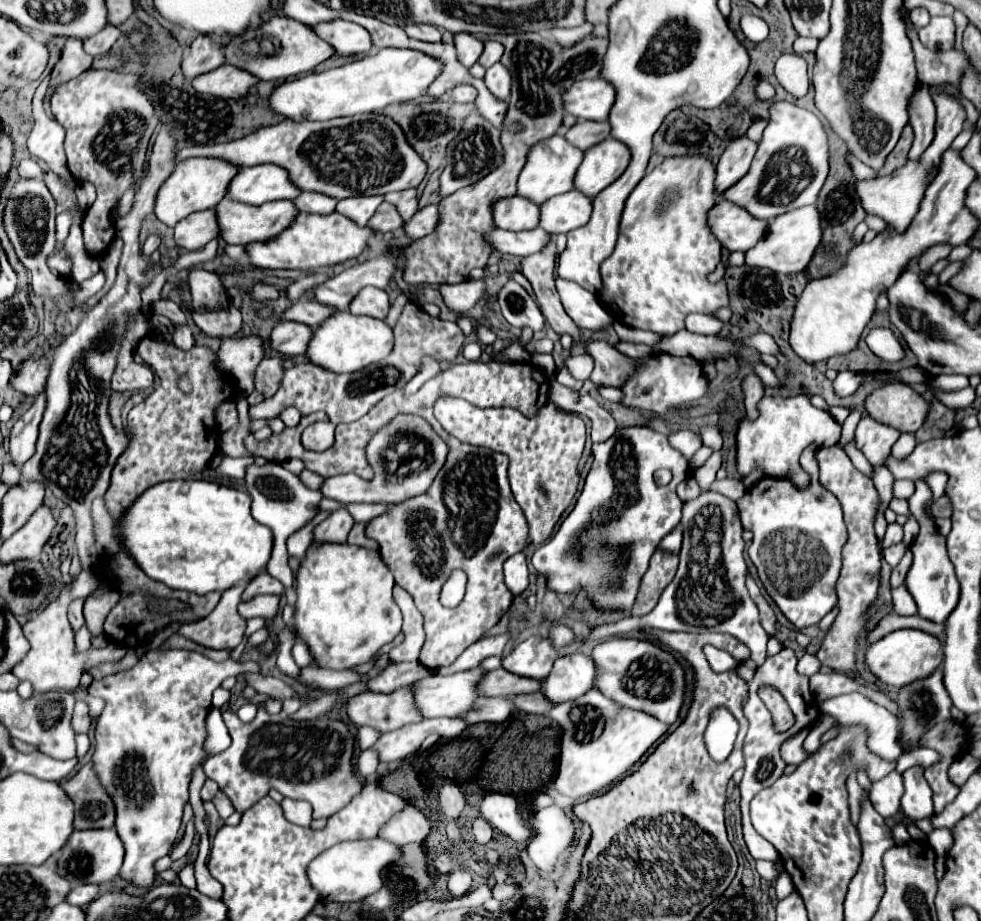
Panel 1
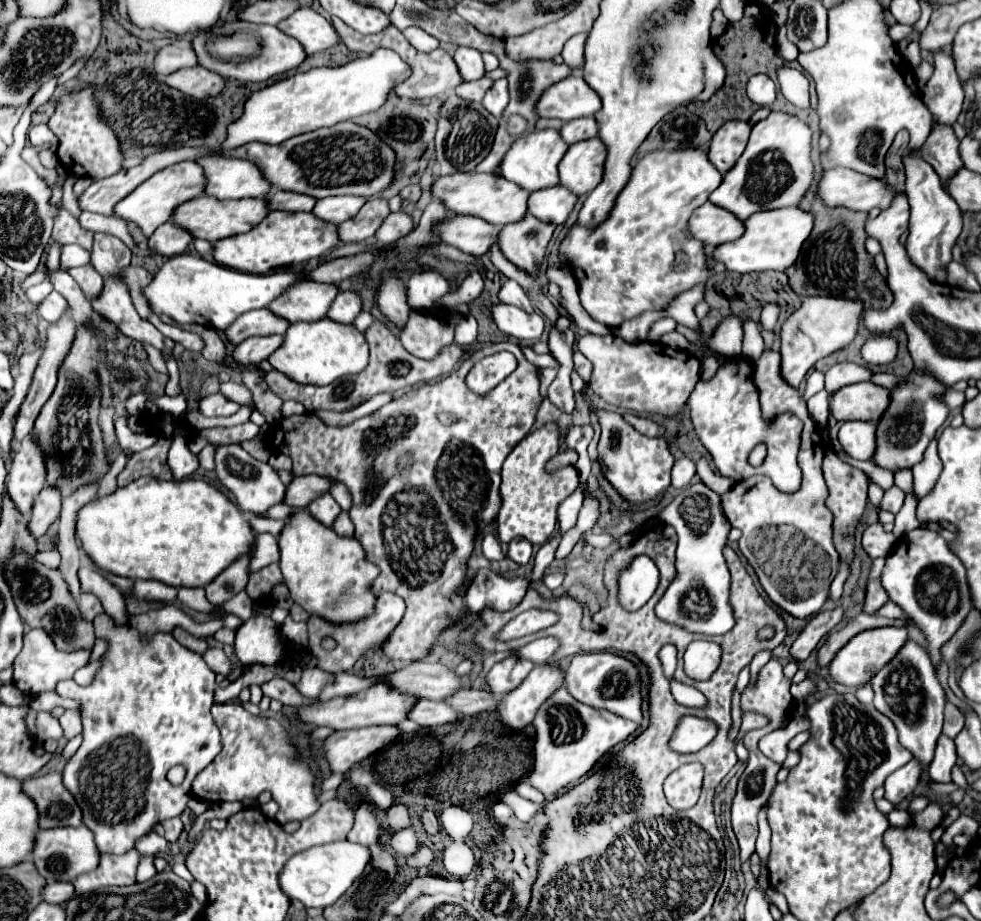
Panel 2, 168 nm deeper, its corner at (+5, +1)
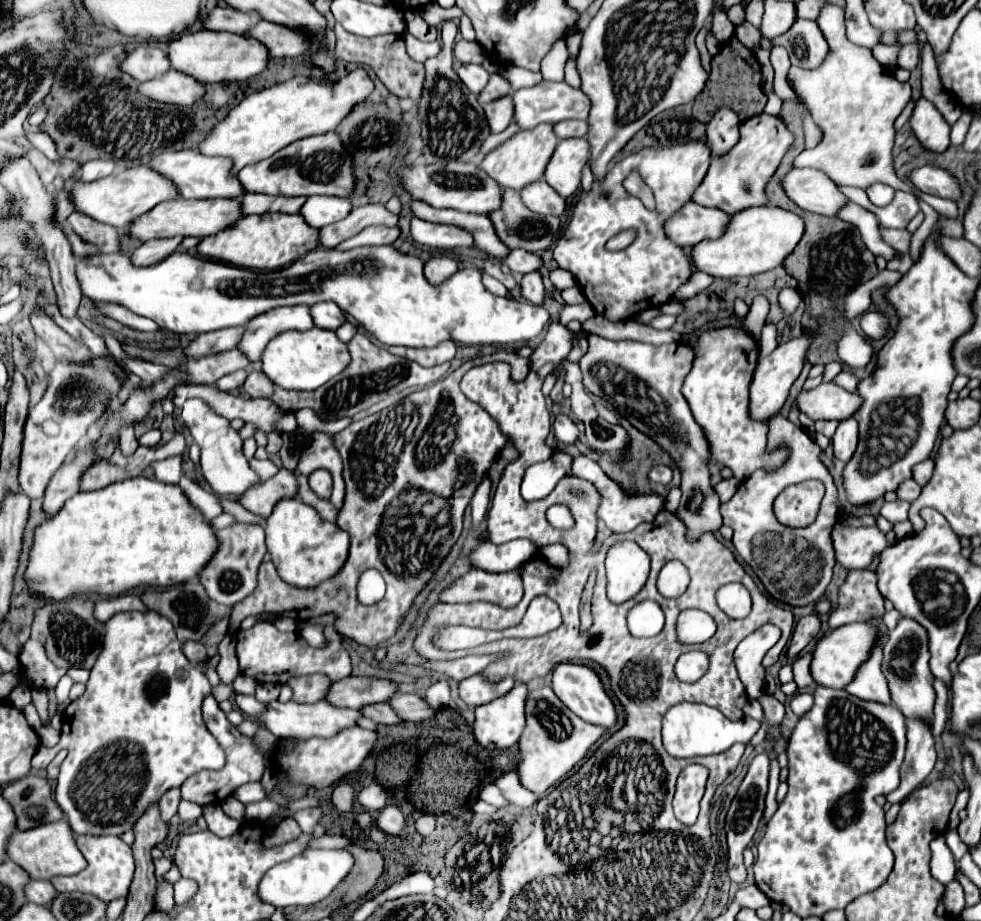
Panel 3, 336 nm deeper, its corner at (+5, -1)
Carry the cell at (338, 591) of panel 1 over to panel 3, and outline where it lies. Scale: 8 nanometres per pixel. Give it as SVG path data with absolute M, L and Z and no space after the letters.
M299 498L281 500L265 526L267 550L279 576L295 588L317 588L321 582L335 576L349 556L349 536L339 526L321 520L317 510Z

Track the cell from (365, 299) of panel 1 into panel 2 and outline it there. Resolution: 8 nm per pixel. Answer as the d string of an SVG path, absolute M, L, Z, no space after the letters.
M339 292L339 296L329 306L327 318L339 324L351 324L361 312L361 300L357 292Z

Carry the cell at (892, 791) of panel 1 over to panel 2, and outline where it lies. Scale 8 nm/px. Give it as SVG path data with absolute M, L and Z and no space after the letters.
M917 760L907 762L899 770L895 770L885 782L885 798L895 806L901 804L919 786L921 774L923 774L923 768L917 764Z

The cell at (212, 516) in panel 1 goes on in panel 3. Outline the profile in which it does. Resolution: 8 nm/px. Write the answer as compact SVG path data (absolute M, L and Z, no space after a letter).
M137 476L95 492L79 492L69 498L69 502L65 502L53 518L35 530L35 542L25 576L31 580L33 590L45 600L57 602L89 596L93 592L99 596L117 596L141 584L163 588L185 584L199 576L217 550L219 540L213 534L211 522L205 520L205 516L189 502L179 486Z

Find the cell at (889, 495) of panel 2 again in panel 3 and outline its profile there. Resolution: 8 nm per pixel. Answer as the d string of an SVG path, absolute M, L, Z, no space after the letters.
M895 500L895 502L885 502L881 508L881 514L889 522L901 522L901 520L907 520L907 510L909 510L909 502Z

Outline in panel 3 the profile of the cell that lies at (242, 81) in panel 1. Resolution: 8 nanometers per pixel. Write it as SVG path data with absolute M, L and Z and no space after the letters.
M169 70L159 78L143 82L139 86L139 90L141 90L141 94L145 94L157 102L191 106L205 94L205 84L179 70Z

